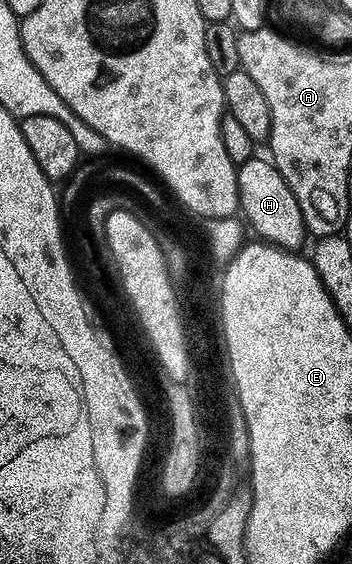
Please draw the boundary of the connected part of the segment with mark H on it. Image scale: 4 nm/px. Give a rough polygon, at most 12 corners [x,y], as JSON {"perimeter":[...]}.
{"perimeter":[[267,157],[239,163],[242,218],[263,241],[299,251],[302,208]]}

